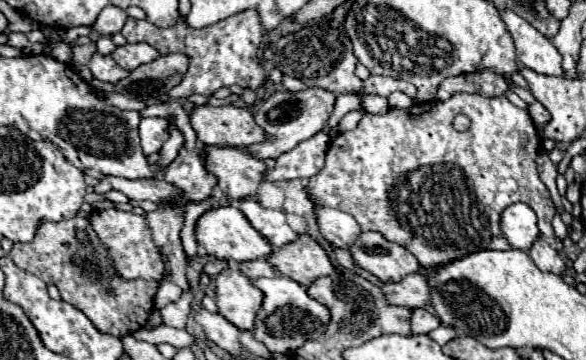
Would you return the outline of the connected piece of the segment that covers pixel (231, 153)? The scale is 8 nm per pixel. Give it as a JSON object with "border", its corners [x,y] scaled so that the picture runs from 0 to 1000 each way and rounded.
{"border":[[[350,406],[350,456],[357,478],[363,478],[374,500],[374,522],[384,539],[387,561],[411,556],[422,544],[435,544],[445,506],[452,506],[456,461],[449,444],[432,439],[418,417],[404,411],[370,411]]]}

